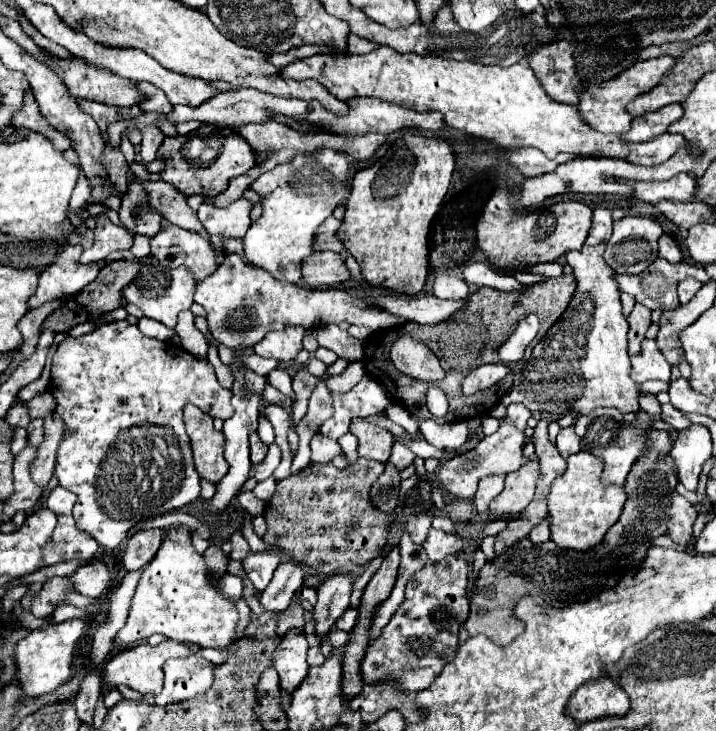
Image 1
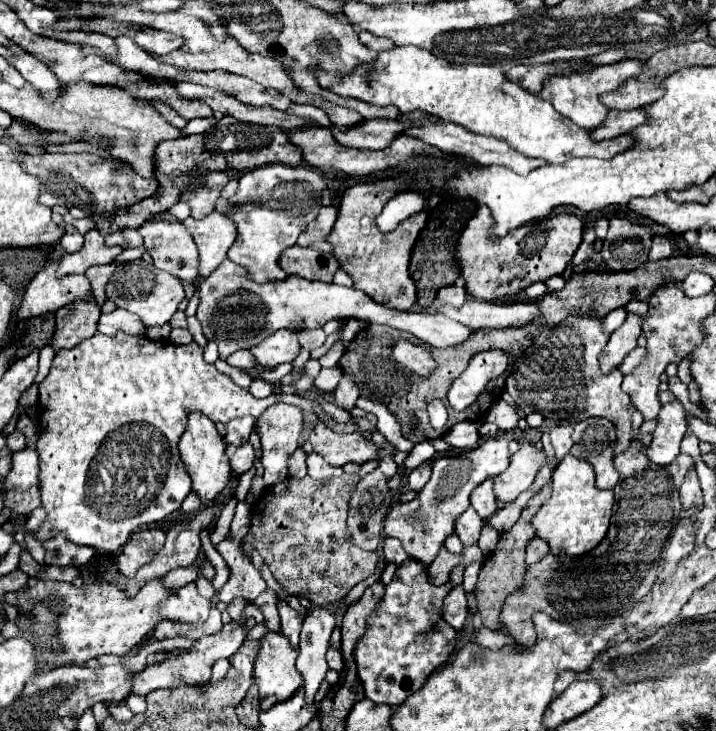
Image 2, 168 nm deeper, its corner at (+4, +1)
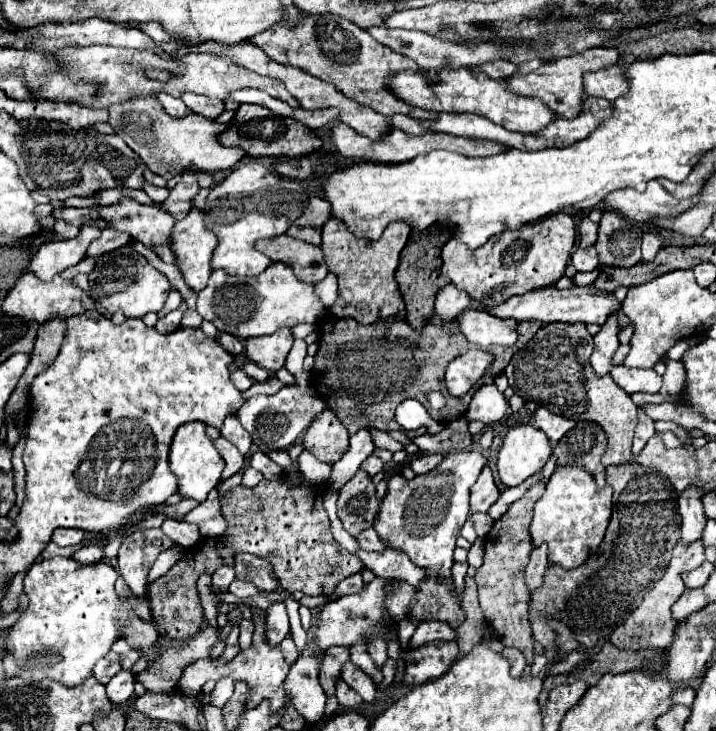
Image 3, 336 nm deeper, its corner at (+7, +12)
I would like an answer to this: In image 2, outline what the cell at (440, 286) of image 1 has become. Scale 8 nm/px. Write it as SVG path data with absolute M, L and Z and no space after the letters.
M448 285L448 287L442 287L438 291L438 301L442 303L450 303L454 307L460 307L464 301L466 301L466 289L462 285Z

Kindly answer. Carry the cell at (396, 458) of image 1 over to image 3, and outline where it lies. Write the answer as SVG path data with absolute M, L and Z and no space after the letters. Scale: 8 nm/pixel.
M371 454L371 456L361 464L361 468L363 468L369 476L375 476L377 472L381 472L381 470L383 470L383 460Z

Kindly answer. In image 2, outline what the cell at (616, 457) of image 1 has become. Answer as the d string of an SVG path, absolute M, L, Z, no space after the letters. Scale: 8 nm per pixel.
M588 417L574 425L574 447L572 455L586 459L592 463L596 471L596 487L614 489L620 481L618 471L614 467L614 447L616 437L610 427L606 427L604 417Z

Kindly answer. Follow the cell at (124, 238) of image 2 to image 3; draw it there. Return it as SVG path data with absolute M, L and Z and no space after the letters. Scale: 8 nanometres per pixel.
M105 228L105 230L101 232L101 238L93 240L93 242L89 244L85 258L97 258L97 256L107 254L107 252L111 252L111 250L117 250L117 248L129 244L129 242L131 242L131 236L125 236L123 232L117 232L117 230L113 230L113 228Z

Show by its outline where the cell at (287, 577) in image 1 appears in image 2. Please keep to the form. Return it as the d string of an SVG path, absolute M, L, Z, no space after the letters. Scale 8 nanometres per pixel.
M248 603L242 617L236 619L236 621L230 621L226 623L218 633L214 635L208 635L208 637L202 637L198 639L190 649L182 651L182 653L166 653L166 659L158 665L150 665L146 669L142 669L140 673L136 673L136 681L134 681L134 687L132 691L138 693L138 695L148 695L156 689L176 689L180 683L186 683L186 685L202 685L202 683L208 683L210 677L212 677L212 665L220 659L220 657L232 657L240 645L246 641L246 635L248 635L248 627L246 623L262 623L264 621L264 615L260 611L260 607L256 607L254 603Z

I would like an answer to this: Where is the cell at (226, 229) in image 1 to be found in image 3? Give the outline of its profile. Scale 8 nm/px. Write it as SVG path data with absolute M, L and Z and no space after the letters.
M197 208L177 222L171 232L171 250L177 258L177 268L193 292L201 292L207 286L215 246L217 236L205 228L203 210Z

